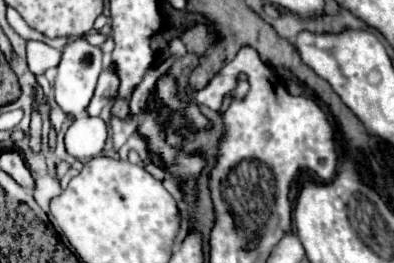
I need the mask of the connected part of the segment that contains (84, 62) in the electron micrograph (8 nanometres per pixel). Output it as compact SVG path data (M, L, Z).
M75 38L75 40L67 42L61 52L57 76L53 80L53 94L55 94L55 102L59 104L59 108L71 116L85 112L85 108L93 96L93 90L95 90L95 84L97 84L101 70L103 70L101 48L91 46L85 38Z

